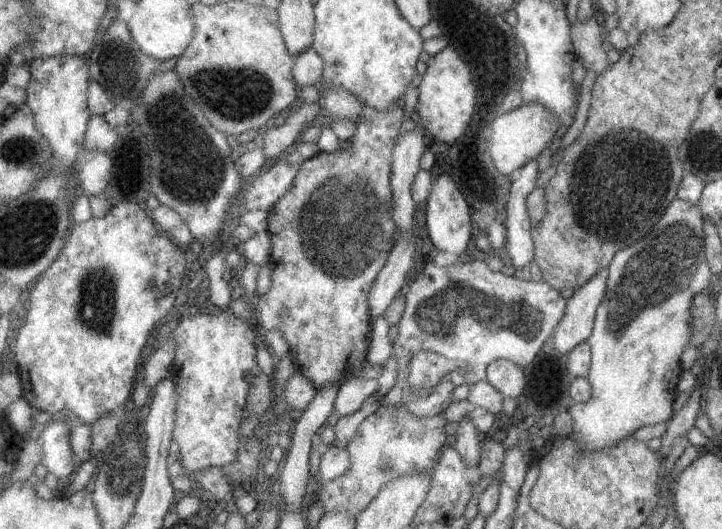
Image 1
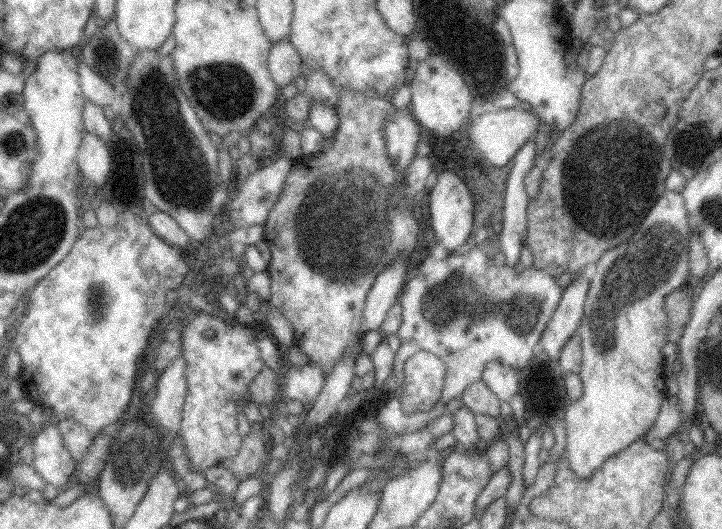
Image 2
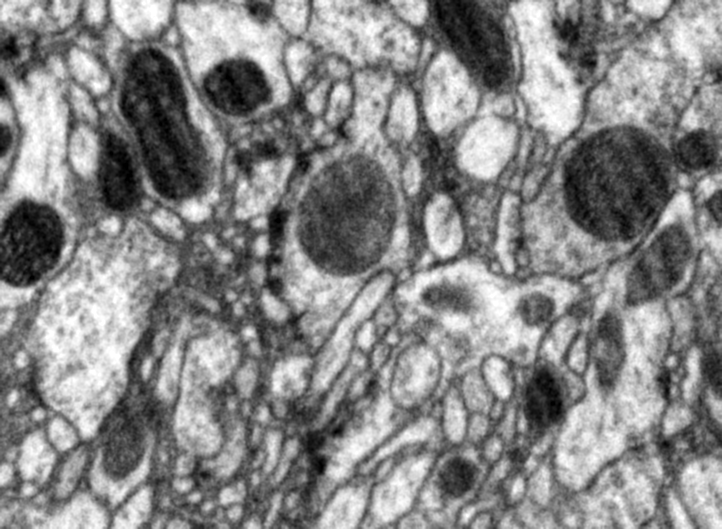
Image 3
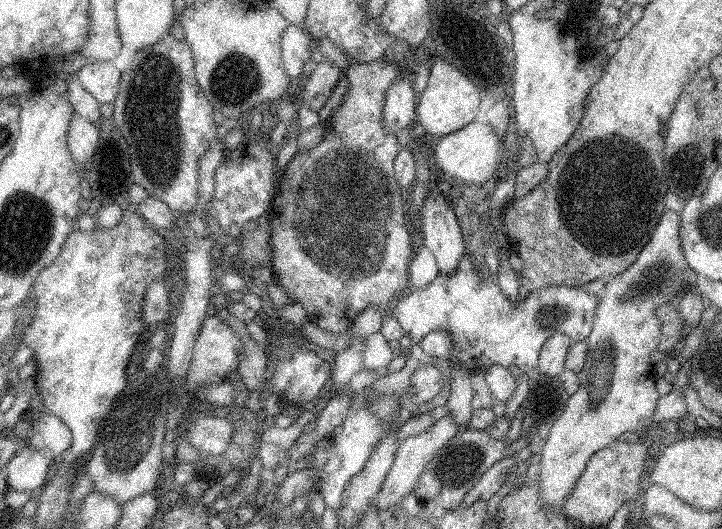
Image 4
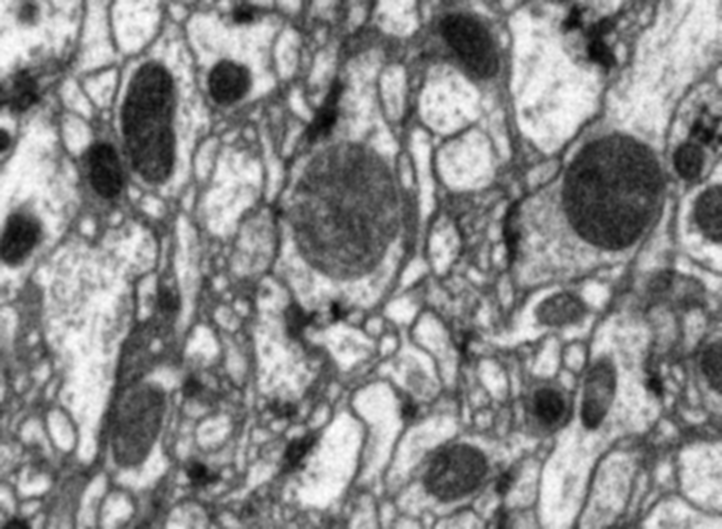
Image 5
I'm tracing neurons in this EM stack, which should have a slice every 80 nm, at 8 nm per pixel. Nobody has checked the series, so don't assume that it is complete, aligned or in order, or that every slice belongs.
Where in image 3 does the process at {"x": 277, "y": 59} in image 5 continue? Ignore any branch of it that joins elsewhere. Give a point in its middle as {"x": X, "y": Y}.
{"x": 301, "y": 57}

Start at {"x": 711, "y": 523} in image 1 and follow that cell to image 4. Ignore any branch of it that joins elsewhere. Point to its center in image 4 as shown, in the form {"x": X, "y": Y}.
{"x": 702, "y": 470}

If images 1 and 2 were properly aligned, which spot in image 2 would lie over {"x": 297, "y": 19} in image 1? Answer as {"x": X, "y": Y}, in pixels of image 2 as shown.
{"x": 278, "y": 16}

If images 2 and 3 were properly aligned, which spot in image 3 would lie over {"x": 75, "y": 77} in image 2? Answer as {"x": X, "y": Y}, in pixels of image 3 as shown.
{"x": 66, "y": 64}

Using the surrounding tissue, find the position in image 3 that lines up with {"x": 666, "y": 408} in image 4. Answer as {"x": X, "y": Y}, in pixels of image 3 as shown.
{"x": 675, "y": 418}

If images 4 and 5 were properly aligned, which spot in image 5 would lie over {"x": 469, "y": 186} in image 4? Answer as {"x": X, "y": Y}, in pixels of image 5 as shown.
{"x": 476, "y": 193}

